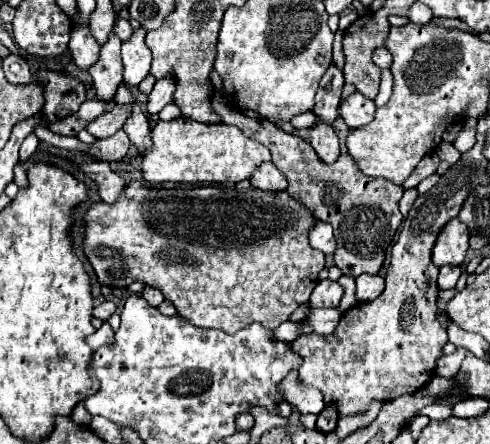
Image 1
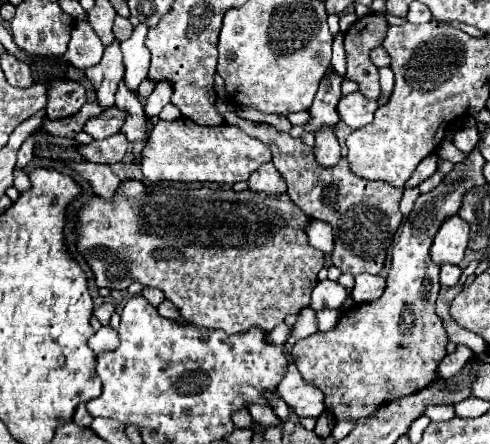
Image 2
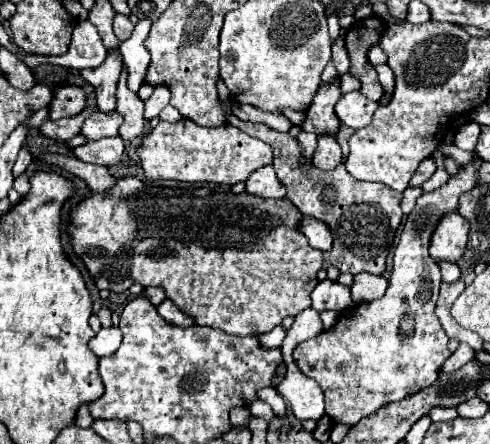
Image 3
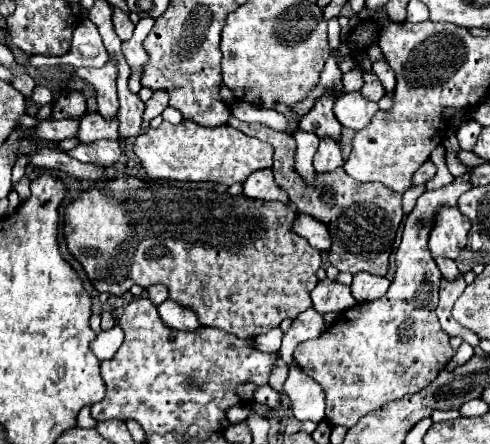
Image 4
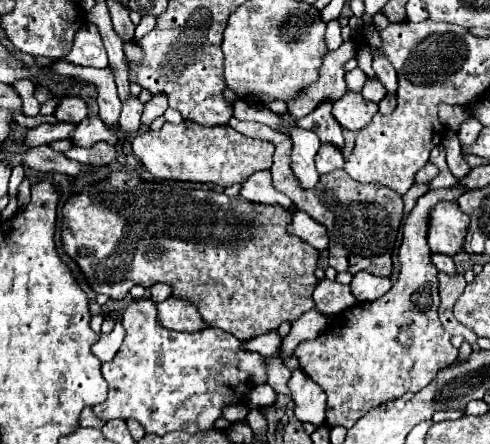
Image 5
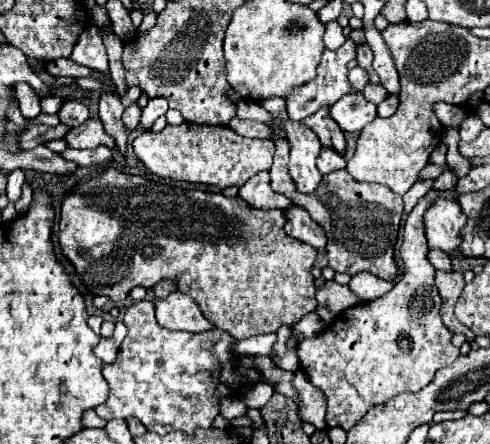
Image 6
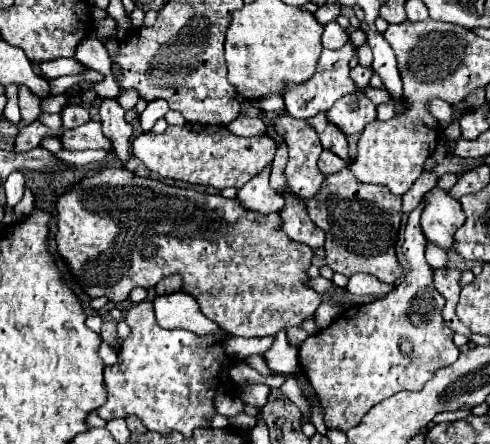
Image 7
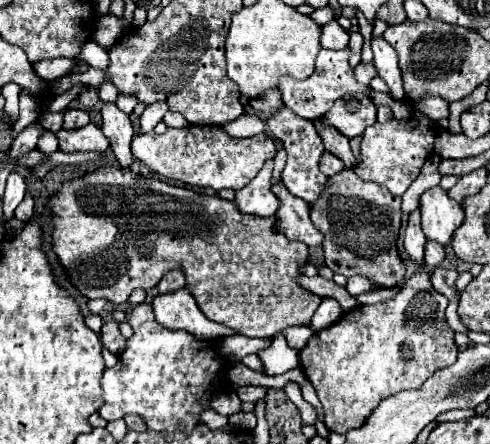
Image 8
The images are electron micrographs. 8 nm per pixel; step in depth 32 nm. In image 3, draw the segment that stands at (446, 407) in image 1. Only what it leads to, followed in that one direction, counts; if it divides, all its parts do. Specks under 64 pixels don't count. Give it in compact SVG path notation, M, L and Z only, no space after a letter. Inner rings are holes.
M432 408L428 412L428 416L432 418L432 422L444 422L444 420L456 418L458 412L456 412L456 408Z

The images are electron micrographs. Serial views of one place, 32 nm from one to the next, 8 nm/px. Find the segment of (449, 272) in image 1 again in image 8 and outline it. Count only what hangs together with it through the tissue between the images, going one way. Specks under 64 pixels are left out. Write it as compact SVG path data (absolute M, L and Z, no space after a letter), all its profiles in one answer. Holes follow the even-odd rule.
M428 240L428 242L426 242L426 250L424 250L424 260L426 260L426 264L428 264L430 268L436 268L436 266L440 266L440 264L444 262L444 258L446 258L444 248L442 248L440 244Z

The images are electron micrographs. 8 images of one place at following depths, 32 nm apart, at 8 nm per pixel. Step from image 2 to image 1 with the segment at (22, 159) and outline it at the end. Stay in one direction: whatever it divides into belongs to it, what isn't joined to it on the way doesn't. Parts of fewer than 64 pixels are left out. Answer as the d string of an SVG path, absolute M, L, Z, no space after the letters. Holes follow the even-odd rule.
M32 132L32 134L26 136L26 140L24 140L22 146L20 146L20 162L26 162L26 160L34 154L36 146L38 146L38 138L36 138L34 132Z

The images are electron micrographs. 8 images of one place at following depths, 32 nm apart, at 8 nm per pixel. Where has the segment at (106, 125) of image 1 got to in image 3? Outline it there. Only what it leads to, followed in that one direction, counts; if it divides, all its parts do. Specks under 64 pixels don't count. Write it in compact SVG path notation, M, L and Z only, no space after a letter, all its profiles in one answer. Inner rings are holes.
M112 110L108 114L98 112L98 114L90 116L90 118L86 118L80 132L88 140L102 140L102 138L108 138L108 136L116 136L120 124L122 124L122 114L118 114L116 110Z

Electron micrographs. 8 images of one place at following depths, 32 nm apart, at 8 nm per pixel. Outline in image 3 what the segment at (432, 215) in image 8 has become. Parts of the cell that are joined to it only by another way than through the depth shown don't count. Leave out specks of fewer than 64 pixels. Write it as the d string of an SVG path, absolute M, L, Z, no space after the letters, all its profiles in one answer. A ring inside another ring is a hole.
M458 212L446 214L430 242L430 256L434 262L448 260L458 262L468 244L468 220L458 216Z

